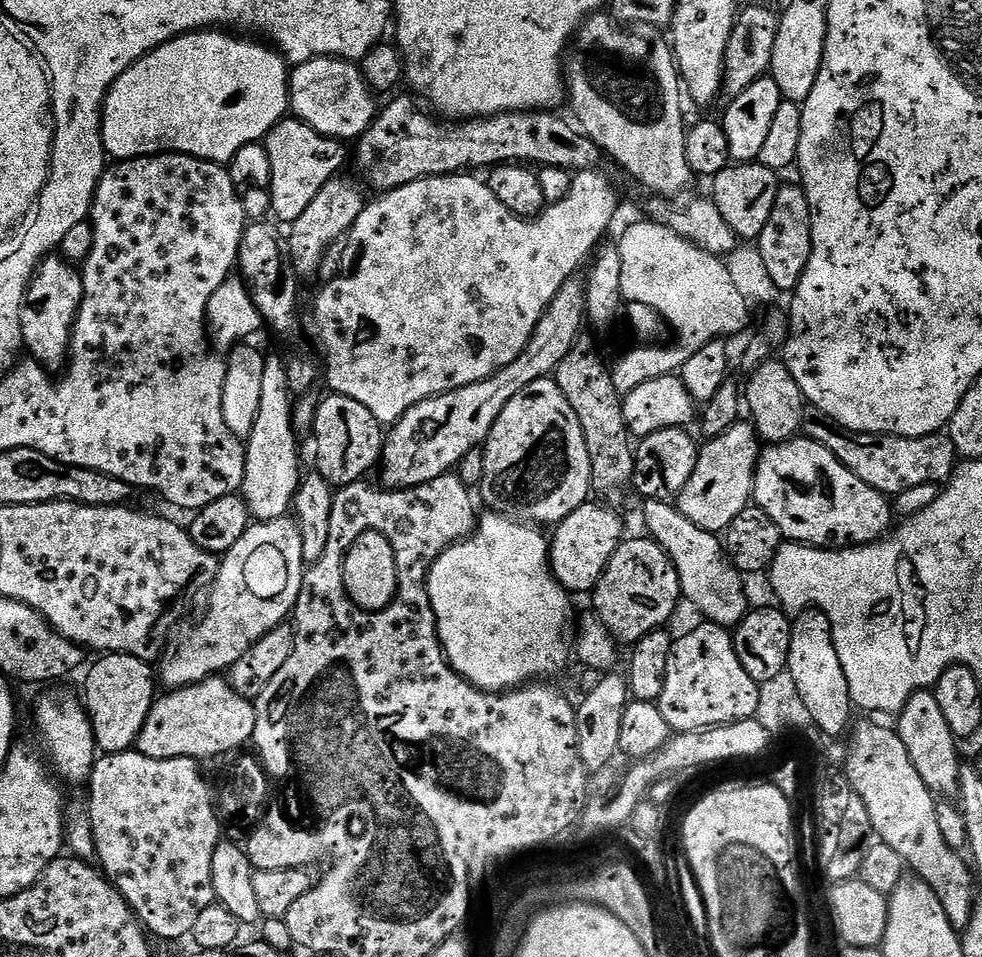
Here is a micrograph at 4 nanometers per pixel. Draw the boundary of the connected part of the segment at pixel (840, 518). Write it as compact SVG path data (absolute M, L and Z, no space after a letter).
M807 438L770 444L761 451L753 476L752 500L755 507L770 514L785 541L806 544L809 548L859 548L861 544L873 544L893 527L894 508L889 497L874 490L874 486L866 486L858 474L846 470L826 446Z

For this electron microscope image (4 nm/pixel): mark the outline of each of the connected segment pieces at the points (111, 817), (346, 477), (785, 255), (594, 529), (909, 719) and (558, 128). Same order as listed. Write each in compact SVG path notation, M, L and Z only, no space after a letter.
M135 750L114 752L101 755L97 759L95 766L92 768L92 779L86 788L86 791L88 791L86 807L94 830L96 860L98 861L99 871L108 877L116 891L123 896L128 907L131 908L133 916L153 937L156 935L160 940L180 940L183 936L184 939L191 937L194 922L201 916L202 910L206 910L206 906L217 903L214 894L214 850L220 844L222 833L220 833L220 820L216 817L216 814L218 815L217 801L214 799L214 794L212 798L212 792L208 789L208 784L204 781L200 768L201 765L188 756L159 760L158 758L146 758L142 753Z
M328 394L325 400L321 399L316 405L316 427L314 429L314 437L316 436L316 466L315 471L320 474L331 486L343 486L345 484L354 484L365 479L364 476L372 467L375 469L381 463L384 454L384 441L386 439L385 425L378 422L378 418L374 418L374 414L370 414L370 410L366 410L366 406L362 406L362 402L354 402L354 398L346 398L345 396L337 396L335 394Z
M781 183L778 198L774 198L774 210L770 210L770 222L766 222L766 230L760 235L758 249L763 265L779 291L786 294L796 289L812 253L810 202L799 183Z
M589 502L560 524L550 536L550 563L556 580L569 592L591 593L602 578L616 547L625 539L624 524L608 508Z
M920 689L913 692L906 706L897 715L898 724L894 730L899 734L902 744L910 755L910 762L922 777L927 788L940 798L952 798L959 793L960 765L958 741L946 723L939 709L938 700L933 691Z
M397 95L395 98L397 100L392 100L388 105L381 107L379 109L378 115L375 120L373 120L372 125L368 127L367 131L364 132L364 135L360 137L359 140L355 141L354 148L356 148L356 168L358 171L364 175L363 183L367 185L369 189L373 188L373 193L383 194L386 192L390 192L397 188L398 186L406 186L410 182L418 182L419 180L427 180L430 176L451 176L453 174L463 173L465 170L480 170L476 168L484 168L483 170L491 169L493 166L497 164L506 164L509 162L527 162L532 166L543 166L546 168L561 168L562 170L566 170L567 172L571 172L573 174L578 172L587 172L589 170L595 169L597 167L596 164L599 160L602 160L602 153L599 148L597 148L596 143L592 141L588 136L585 136L583 132L580 131L579 127L575 123L569 122L567 124L566 121L563 120L562 117L556 116L560 114L553 114L548 110L537 110L535 112L504 112L500 116L489 116L487 118L477 118L475 120L466 120L463 122L441 122L431 111L423 112L422 109L419 108L418 105L415 104L414 101L411 100L413 97L411 95L408 96L400 96Z

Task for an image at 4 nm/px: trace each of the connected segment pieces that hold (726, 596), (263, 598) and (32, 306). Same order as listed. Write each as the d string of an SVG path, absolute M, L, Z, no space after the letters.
M644 500L644 524L648 527L647 535L655 540L658 546L662 546L664 553L670 558L670 562L676 568L678 582L680 583L680 595L685 601L689 600L703 619L709 624L718 624L721 628L735 629L736 625L748 615L750 603L744 593L745 577L728 560L728 553L724 551L721 537L715 532L707 532L679 512L675 503L667 500Z
M291 515L253 523L244 531L242 538L238 538L238 542L234 542L234 546L223 553L216 580L207 593L208 613L177 644L176 641L169 643L164 649L164 655L158 664L159 683L163 687L165 684L165 689L179 690L227 673L234 662L238 662L238 658L242 658L242 654L250 650L250 646L257 644L266 634L270 634L270 630L281 627L291 617L298 602L298 594L302 590L305 571L302 534Z
M59 255L47 256L42 261L22 302L20 329L27 355L37 360L45 372L59 373L67 365L72 347L72 327L84 297L84 277Z

